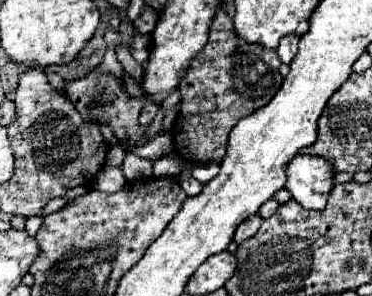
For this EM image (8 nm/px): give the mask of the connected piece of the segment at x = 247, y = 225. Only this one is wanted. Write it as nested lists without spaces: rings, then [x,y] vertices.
[[[254,214],[252,218],[246,218],[238,228],[236,228],[236,234],[234,234],[234,242],[244,242],[244,240],[248,240],[248,238],[252,238],[256,232],[258,232],[258,228],[260,228],[260,224],[262,224],[262,218],[258,216],[258,214]]]

